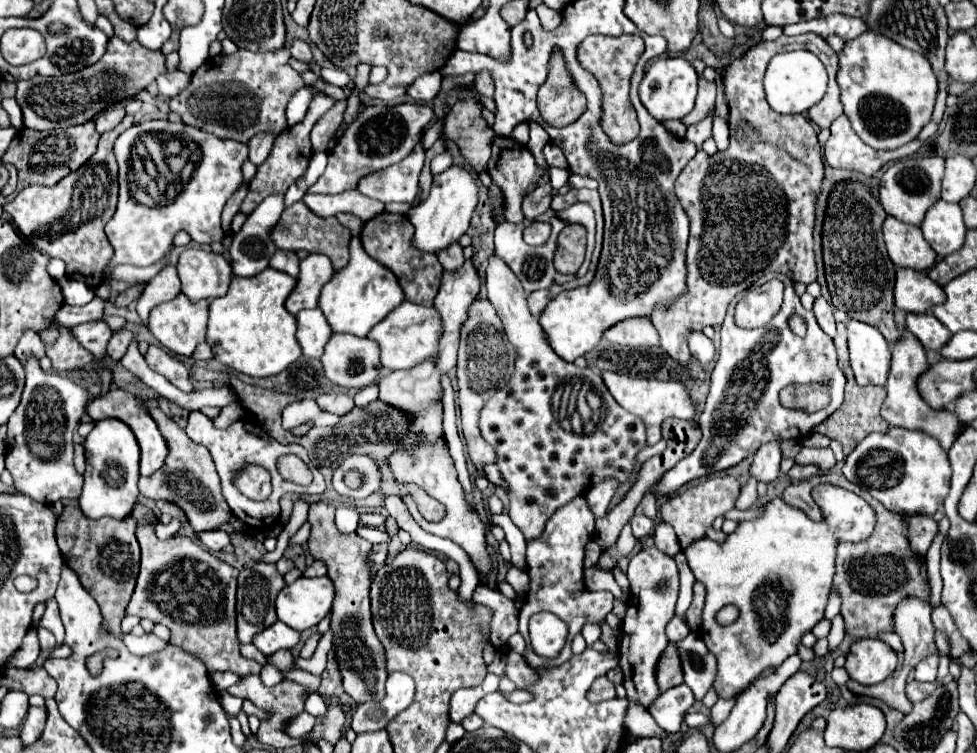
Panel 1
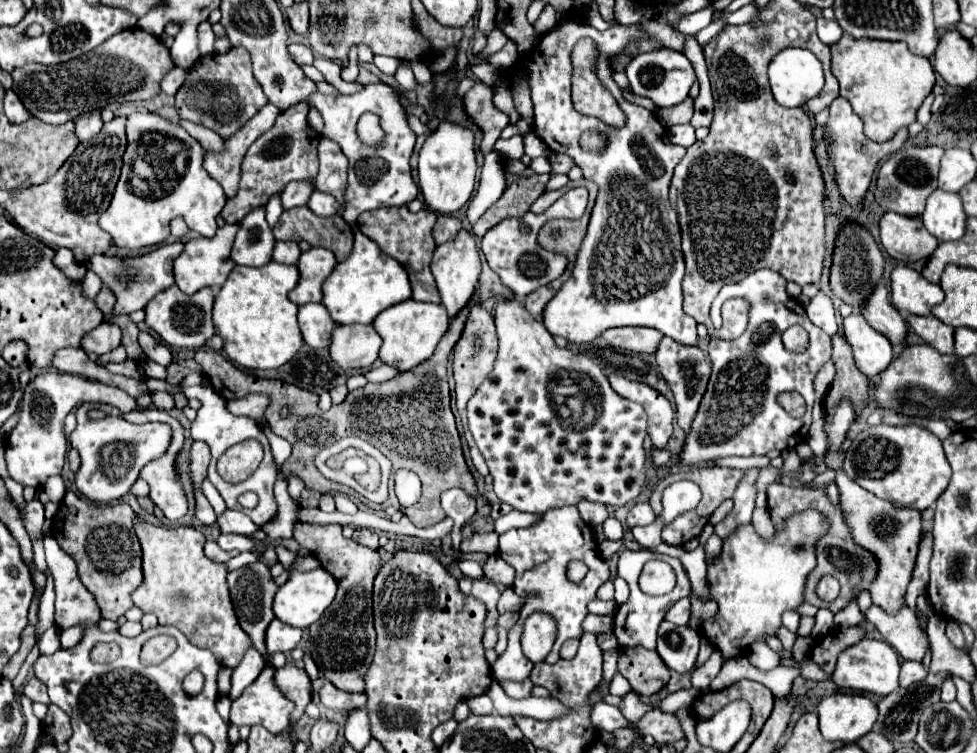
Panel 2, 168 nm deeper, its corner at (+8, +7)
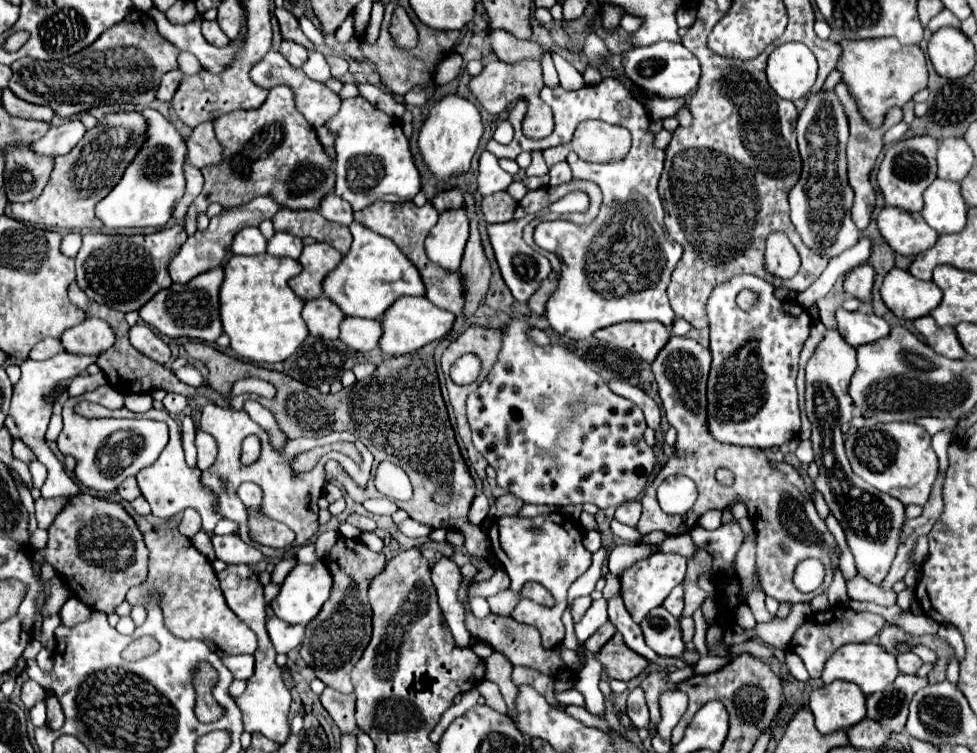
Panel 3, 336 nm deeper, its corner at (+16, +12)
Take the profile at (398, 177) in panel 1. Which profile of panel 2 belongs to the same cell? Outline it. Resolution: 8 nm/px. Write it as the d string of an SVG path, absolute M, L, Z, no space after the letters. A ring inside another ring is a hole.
M368 84L364 90L352 96L324 96L320 92L312 94L310 102L316 110L320 110L324 118L322 134L328 140L340 144L344 156L348 158L348 186L344 192L346 208L342 218L348 224L356 224L356 218L366 210L376 210L382 206L406 206L416 200L418 186L412 180L410 172L410 154L416 142L416 134L410 130L406 122L404 108L396 96L396 92L386 84ZM364 112L372 112L380 118L380 126L384 128L384 140L378 146L364 144L356 138L356 124Z

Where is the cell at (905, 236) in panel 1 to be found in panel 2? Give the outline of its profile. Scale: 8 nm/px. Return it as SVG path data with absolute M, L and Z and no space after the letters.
M886 212L880 220L880 240L886 252L900 262L918 262L932 256L938 242L928 234L922 220Z

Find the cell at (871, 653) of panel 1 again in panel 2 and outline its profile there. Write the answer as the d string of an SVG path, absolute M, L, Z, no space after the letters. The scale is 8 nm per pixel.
M864 638L864 642L858 642L856 646L850 646L848 650L844 650L840 654L836 670L832 674L832 680L838 688L888 696L890 692L894 692L898 688L898 672L900 672L898 652L884 640Z

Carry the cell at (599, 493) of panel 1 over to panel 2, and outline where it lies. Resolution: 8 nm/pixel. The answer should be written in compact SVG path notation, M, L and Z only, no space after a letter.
M582 504L578 506L578 512L582 516L582 520L590 526L596 526L596 524L602 524L606 518L608 518L608 512L606 512L606 506L598 506L598 504Z

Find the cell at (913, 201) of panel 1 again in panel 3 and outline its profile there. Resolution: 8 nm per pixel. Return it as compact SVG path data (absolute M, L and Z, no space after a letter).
M930 135L902 139L886 147L884 159L876 173L876 181L888 207L898 207L904 211L922 211L922 193L936 179L936 151L938 139Z

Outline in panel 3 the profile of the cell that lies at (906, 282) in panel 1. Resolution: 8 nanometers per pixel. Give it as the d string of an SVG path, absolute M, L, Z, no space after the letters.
M898 267L888 271L880 293L886 307L908 321L928 315L942 301L942 291L932 281L920 281Z

